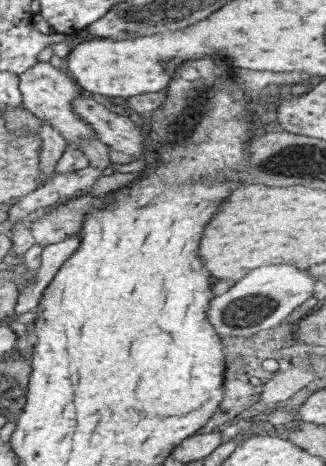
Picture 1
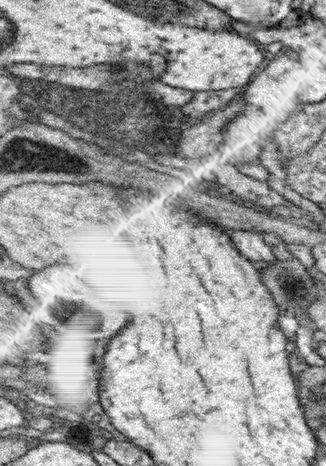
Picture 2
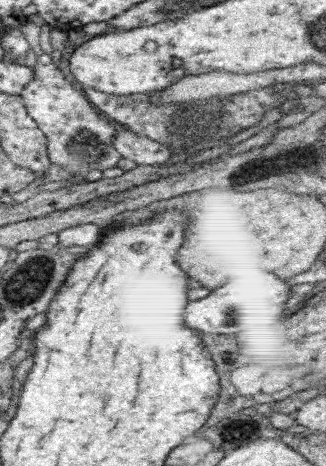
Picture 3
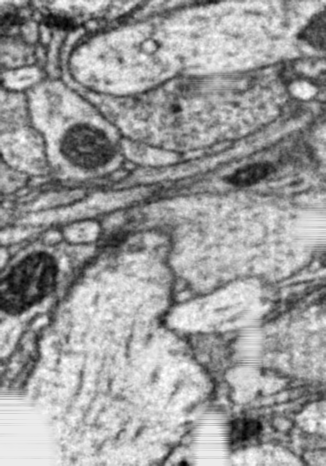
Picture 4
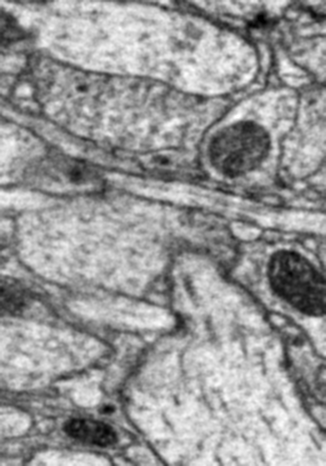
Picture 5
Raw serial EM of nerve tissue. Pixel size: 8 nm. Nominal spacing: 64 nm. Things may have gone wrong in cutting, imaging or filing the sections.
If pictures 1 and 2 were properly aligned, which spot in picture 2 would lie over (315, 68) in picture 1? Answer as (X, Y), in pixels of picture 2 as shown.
(14, 63)

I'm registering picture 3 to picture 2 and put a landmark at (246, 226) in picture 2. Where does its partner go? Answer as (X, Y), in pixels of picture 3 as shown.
(75, 221)

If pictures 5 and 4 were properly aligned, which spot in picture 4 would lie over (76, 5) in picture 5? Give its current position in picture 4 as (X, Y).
(249, 5)

